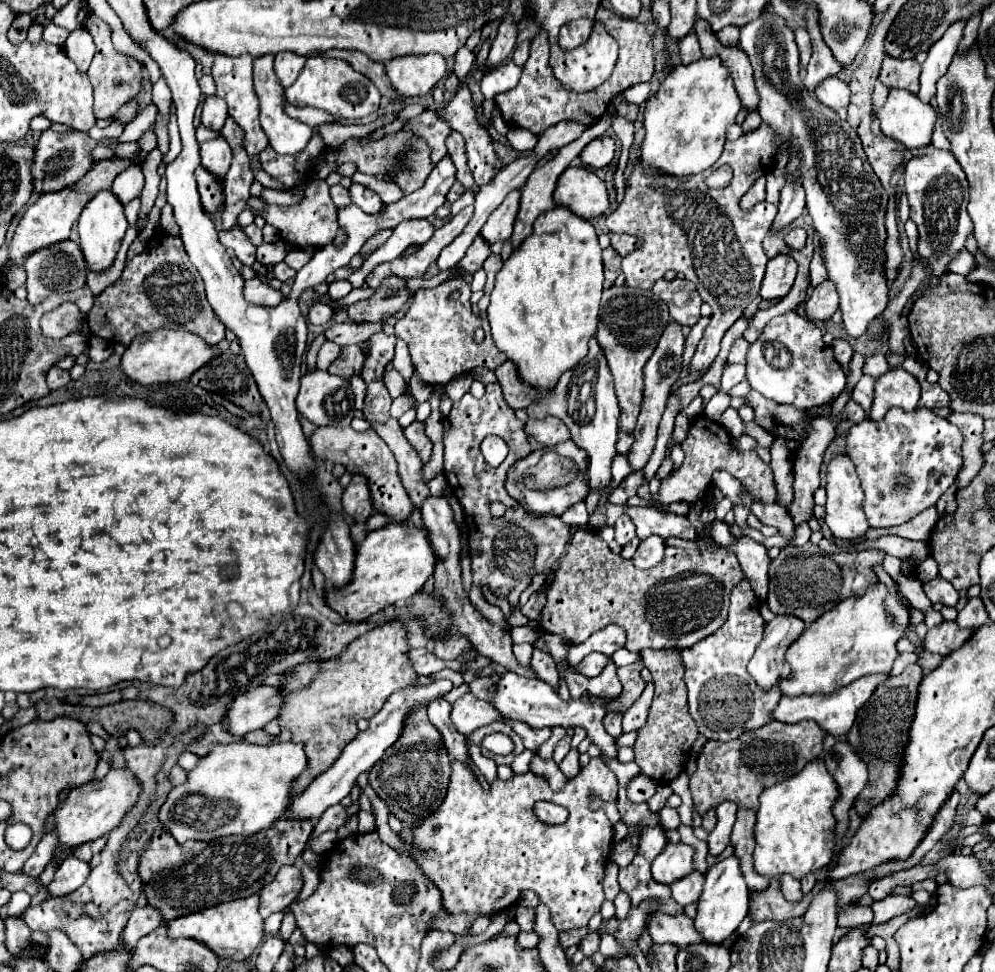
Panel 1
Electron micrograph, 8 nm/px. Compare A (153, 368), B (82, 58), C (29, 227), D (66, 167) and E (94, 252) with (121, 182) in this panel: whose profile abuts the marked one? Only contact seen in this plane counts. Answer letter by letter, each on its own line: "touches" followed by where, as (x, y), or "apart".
A: apart
B: apart
C: touches (119, 173)
D: apart
E: touches (117, 196)

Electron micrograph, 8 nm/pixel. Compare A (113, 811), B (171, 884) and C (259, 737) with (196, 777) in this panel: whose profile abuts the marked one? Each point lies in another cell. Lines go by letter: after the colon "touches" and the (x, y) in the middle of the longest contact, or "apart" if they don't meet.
A: apart
B: touches (216, 837)
C: touches (257, 744)

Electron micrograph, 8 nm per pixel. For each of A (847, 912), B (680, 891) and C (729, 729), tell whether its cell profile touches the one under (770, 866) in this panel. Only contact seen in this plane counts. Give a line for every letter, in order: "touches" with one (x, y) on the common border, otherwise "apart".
A: apart
B: apart
C: apart

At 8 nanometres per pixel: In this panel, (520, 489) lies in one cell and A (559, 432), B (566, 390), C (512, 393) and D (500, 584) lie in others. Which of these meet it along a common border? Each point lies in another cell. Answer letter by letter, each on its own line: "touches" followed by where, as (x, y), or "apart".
A: touches (555, 445)
B: touches (586, 460)
C: apart
D: touches (515, 499)

